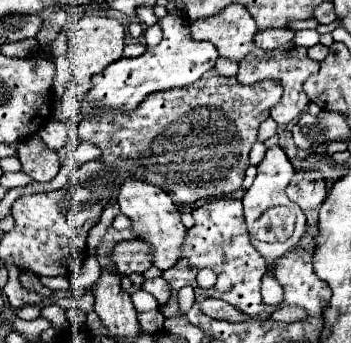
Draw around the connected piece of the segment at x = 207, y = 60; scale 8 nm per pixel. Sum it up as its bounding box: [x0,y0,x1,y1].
[82,16,218,116]

